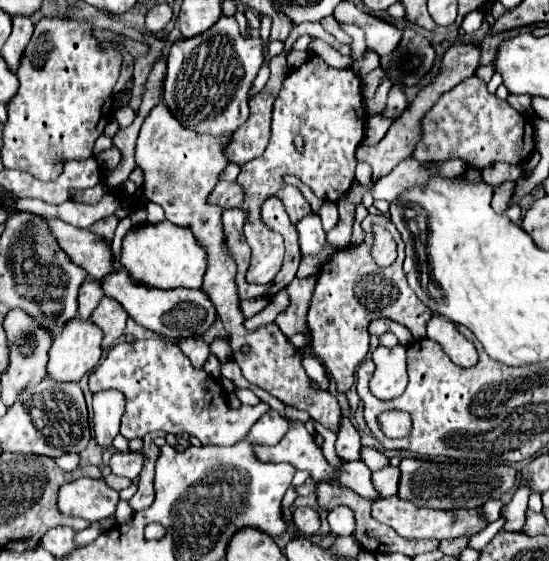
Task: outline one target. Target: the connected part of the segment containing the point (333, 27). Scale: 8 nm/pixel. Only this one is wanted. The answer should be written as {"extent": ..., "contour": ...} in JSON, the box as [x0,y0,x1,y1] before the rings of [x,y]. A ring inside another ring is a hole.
{"extent":[321,16,351,44],"contour":[[[327,16],[327,18],[323,18],[321,20],[321,26],[329,32],[329,34],[333,34],[339,42],[345,42],[345,44],[351,44],[351,38],[339,28],[339,22],[333,18],[333,16]]]}

